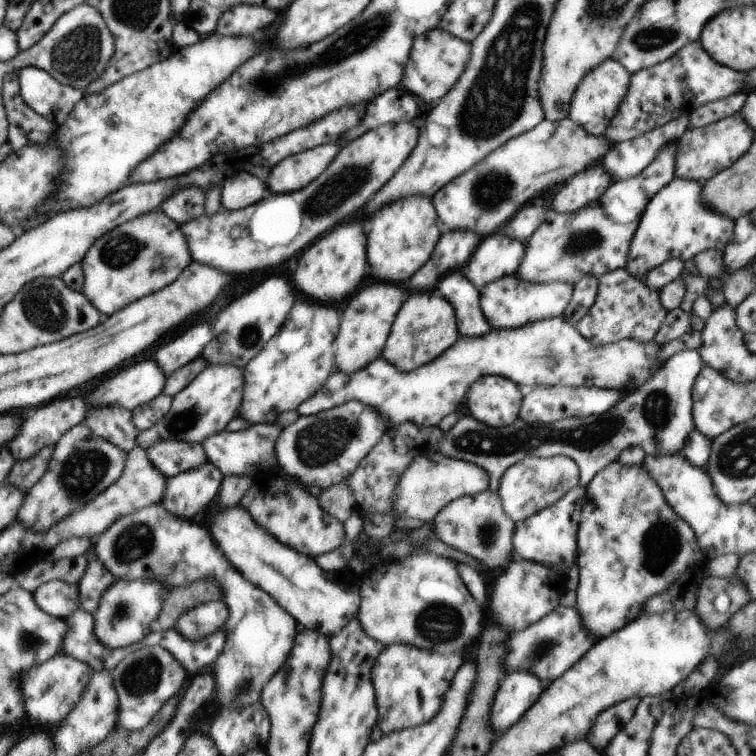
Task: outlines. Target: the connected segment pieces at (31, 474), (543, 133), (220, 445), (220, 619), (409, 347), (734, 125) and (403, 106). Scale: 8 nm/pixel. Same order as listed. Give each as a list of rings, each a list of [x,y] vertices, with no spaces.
[[[41,450],[39,454],[31,456],[29,460],[17,461],[12,469],[6,483],[13,484],[17,488],[21,488],[25,494],[33,489],[33,486],[45,476],[47,470],[50,469],[50,459],[53,456],[53,450]]]
[[[570,118],[556,122],[544,119],[534,129],[512,137],[471,166],[470,170],[447,182],[438,193],[433,194],[431,203],[442,222],[442,229],[461,232],[471,230],[479,236],[488,236],[498,232],[502,223],[511,218],[519,206],[530,202],[531,198],[555,186],[557,182],[565,182],[569,168],[573,168],[571,172],[580,172],[579,160],[581,170],[600,162],[609,146],[603,135],[587,134],[583,127],[571,122]]]
[[[276,423],[250,425],[249,428],[238,432],[223,430],[204,439],[203,452],[206,454],[207,461],[218,468],[222,477],[237,476],[237,474],[251,474],[257,477],[260,473],[270,472],[278,465],[275,460],[274,447],[281,430],[281,426]]]
[[[221,600],[208,601],[183,612],[177,618],[174,630],[185,640],[197,642],[215,633],[215,630],[222,629],[228,617],[229,611],[225,603]]]
[[[427,292],[411,294],[395,314],[391,332],[387,336],[386,349],[381,357],[406,372],[427,365],[427,362],[431,362],[457,340],[453,308],[445,300]]]
[[[740,111],[707,126],[688,127],[686,133],[677,141],[674,177],[691,178],[701,182],[707,178],[710,180],[717,172],[733,164],[749,148],[751,138],[753,138],[753,132],[745,126],[745,120],[741,118]]]
[[[399,86],[385,90],[365,103],[363,112],[367,112],[367,118],[363,118],[363,122],[359,120],[358,124],[365,126],[365,129],[373,129],[389,122],[413,120],[413,116],[417,114],[417,102],[413,95]]]

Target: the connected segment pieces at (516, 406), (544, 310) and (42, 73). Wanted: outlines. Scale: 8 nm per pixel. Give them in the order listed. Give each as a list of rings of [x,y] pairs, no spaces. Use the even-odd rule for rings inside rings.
[[[483,376],[467,390],[467,410],[471,417],[490,428],[502,428],[518,420],[522,396],[517,383],[503,376]]]
[[[509,274],[499,280],[493,280],[485,284],[485,288],[479,290],[479,307],[483,317],[491,328],[519,328],[527,322],[535,320],[545,320],[545,318],[555,318],[566,311],[570,305],[570,299],[573,294],[574,284],[565,284],[565,282],[551,282],[551,284],[531,284],[525,280],[519,280],[519,276]]]
[[[26,67],[17,72],[22,88],[22,98],[41,116],[53,120],[58,126],[65,122],[69,112],[86,94],[58,82],[49,72],[39,67]]]

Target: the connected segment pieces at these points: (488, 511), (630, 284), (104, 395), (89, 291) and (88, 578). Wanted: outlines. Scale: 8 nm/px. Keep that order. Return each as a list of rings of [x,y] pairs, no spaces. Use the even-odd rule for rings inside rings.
[[[483,490],[479,494],[464,495],[455,501],[450,501],[433,518],[436,537],[447,546],[473,556],[483,568],[493,575],[495,570],[504,570],[510,558],[514,558],[513,535],[515,523],[507,518],[502,509],[499,495],[491,490]]]
[[[619,268],[603,274],[598,279],[597,297],[594,305],[576,323],[576,327],[595,346],[605,346],[622,339],[650,342],[665,319],[666,310],[659,302],[659,290],[647,288],[647,284]]]
[[[154,359],[139,360],[107,378],[87,400],[89,412],[97,406],[121,406],[130,411],[154,401],[163,392],[167,376]]]
[[[156,210],[111,230],[99,238],[83,260],[87,299],[108,317],[119,313],[133,302],[162,290],[191,263],[185,238],[179,225]],[[155,260],[162,260],[161,271],[155,270]]]
[[[94,546],[90,548],[87,558],[89,568],[87,568],[87,572],[78,586],[80,590],[78,599],[80,609],[93,615],[99,609],[101,596],[115,584],[116,578],[109,573],[109,570],[103,566],[103,562],[97,558]]]

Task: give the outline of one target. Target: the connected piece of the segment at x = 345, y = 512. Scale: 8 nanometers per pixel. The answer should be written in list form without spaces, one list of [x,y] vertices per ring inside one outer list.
[[[345,481],[323,488],[317,496],[317,500],[323,512],[327,512],[329,516],[342,523],[349,518],[356,507],[356,501]]]

